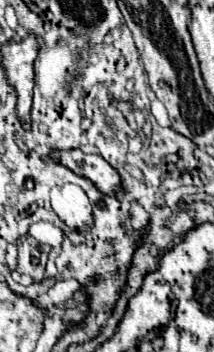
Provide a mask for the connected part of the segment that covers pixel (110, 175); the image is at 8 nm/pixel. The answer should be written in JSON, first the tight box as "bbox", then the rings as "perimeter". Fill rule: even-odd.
{"bbox":[52,149,122,195],"perimeter":[[[72,149],[72,151],[56,151],[52,153],[52,159],[60,161],[68,169],[72,169],[76,175],[90,179],[106,195],[122,193],[122,179],[118,171],[110,163],[106,163],[100,155],[82,153],[80,149]]]}

